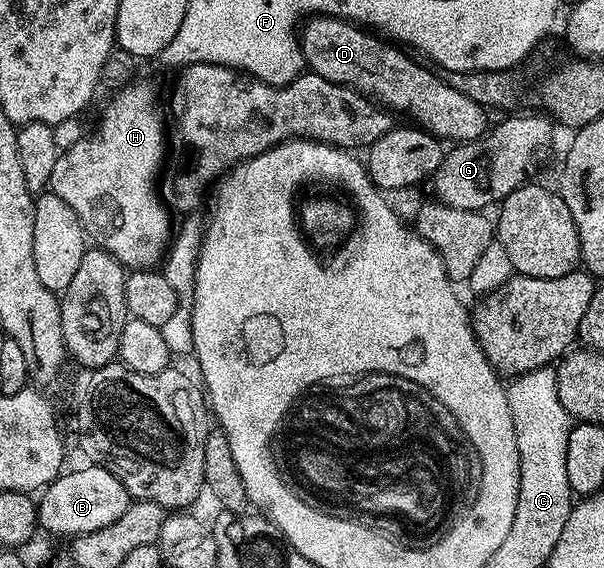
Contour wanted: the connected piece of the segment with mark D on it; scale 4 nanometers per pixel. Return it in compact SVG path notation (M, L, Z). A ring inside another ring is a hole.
M326 16L312 17L301 30L301 49L306 65L325 80L358 90L396 115L408 114L412 118L408 119L418 129L434 134L440 140L455 138L451 140L456 143L469 142L488 133L489 121L483 107L420 65L413 64L398 45L378 40L383 41L358 25Z

